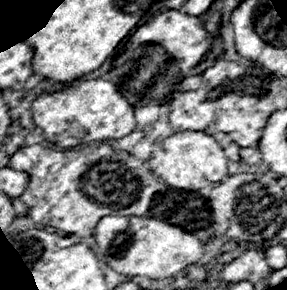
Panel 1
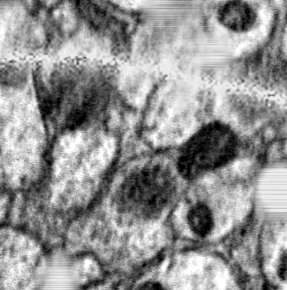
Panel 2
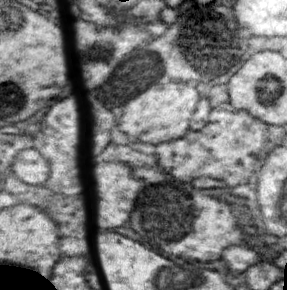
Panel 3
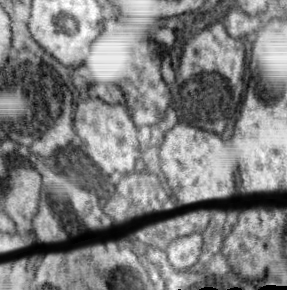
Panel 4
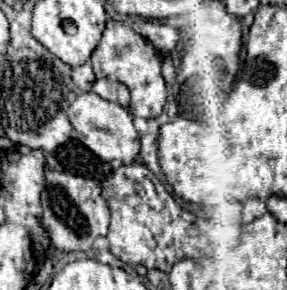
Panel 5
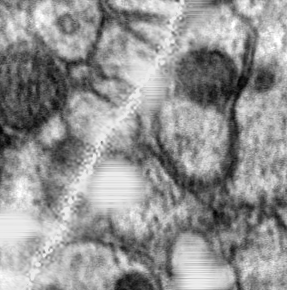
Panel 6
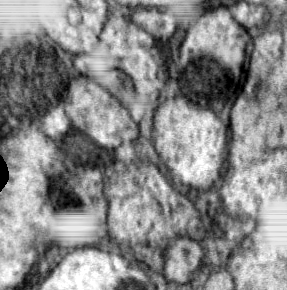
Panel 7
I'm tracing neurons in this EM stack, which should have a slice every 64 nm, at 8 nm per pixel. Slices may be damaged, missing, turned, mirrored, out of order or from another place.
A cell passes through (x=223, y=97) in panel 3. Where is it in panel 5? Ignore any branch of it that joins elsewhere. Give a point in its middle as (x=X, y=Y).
(x=82, y=78)

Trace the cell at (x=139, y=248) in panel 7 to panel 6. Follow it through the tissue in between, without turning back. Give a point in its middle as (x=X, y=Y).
(x=159, y=254)

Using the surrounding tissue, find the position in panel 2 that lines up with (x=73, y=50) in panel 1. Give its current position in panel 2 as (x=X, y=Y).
(x=17, y=142)

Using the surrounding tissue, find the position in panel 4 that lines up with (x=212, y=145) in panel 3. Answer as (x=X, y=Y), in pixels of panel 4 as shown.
(x=129, y=73)

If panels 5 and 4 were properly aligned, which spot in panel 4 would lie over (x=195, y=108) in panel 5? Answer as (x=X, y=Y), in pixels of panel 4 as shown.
(x=193, y=110)

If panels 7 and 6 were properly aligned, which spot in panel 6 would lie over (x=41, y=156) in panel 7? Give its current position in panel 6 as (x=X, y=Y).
(x=38, y=164)

